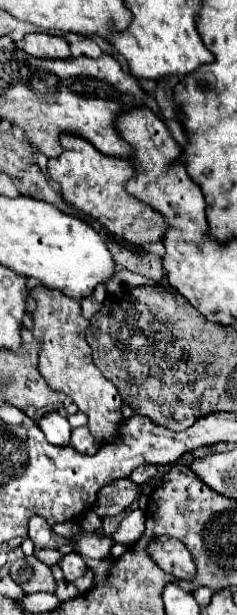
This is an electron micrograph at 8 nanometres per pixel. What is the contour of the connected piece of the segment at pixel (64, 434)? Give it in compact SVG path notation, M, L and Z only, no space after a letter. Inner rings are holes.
M51 412L47 416L43 416L39 420L39 428L43 430L45 438L51 442L51 444L57 444L57 446L69 446L71 442L71 426L67 422L67 418L63 418L61 414L57 412Z

